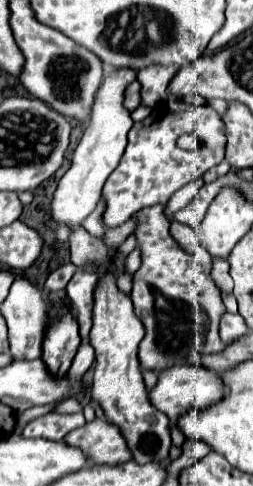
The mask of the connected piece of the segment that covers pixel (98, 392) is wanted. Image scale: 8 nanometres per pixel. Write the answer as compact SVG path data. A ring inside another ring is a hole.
M82 226L70 234L71 262L80 268L90 266L96 274L100 274L94 290L92 330L90 330L90 344L96 350L92 398L100 402L100 406L106 412L106 418L122 430L130 450L134 452L134 460L138 464L144 464L150 460L168 458L170 420L148 402L148 390L144 386L142 370L138 364L138 344L144 338L144 326L134 312L130 296L116 286L120 270L116 266L118 254L120 254L118 248L110 248L104 242L104 238L90 236Z

